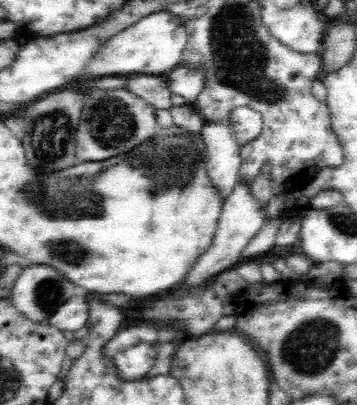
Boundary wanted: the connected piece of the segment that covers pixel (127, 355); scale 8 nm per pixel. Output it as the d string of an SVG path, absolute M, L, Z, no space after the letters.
M142 341L118 352L114 360L120 375L128 381L134 381L146 376L154 365L155 357L155 345Z

